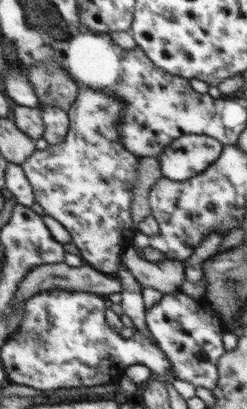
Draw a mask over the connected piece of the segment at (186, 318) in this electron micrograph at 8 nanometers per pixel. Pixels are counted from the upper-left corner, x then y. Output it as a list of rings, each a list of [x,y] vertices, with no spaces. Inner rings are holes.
[[[182,292],[167,293],[157,304],[145,310],[147,329],[158,346],[166,353],[172,365],[172,379],[181,379],[213,391],[218,384],[218,361],[226,352],[223,347],[223,334],[227,331],[224,323],[219,319],[211,304],[206,301],[195,300]]]

